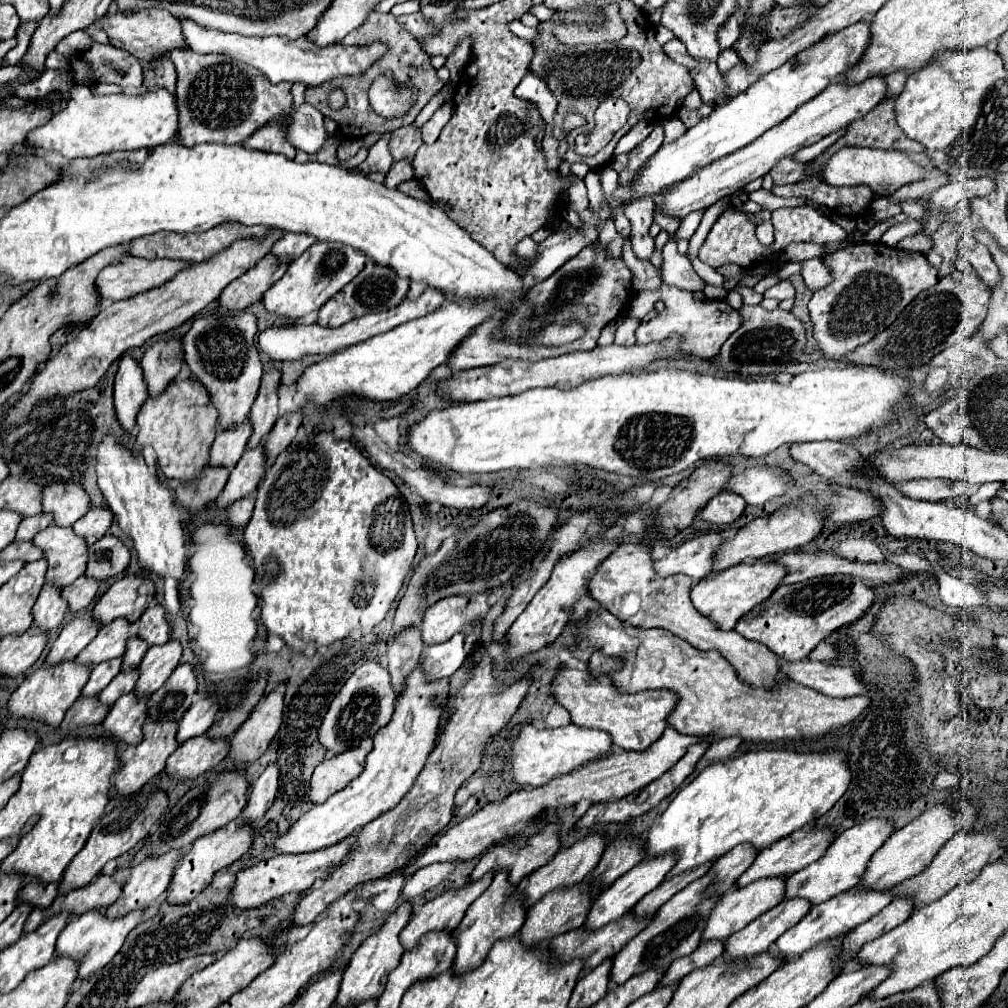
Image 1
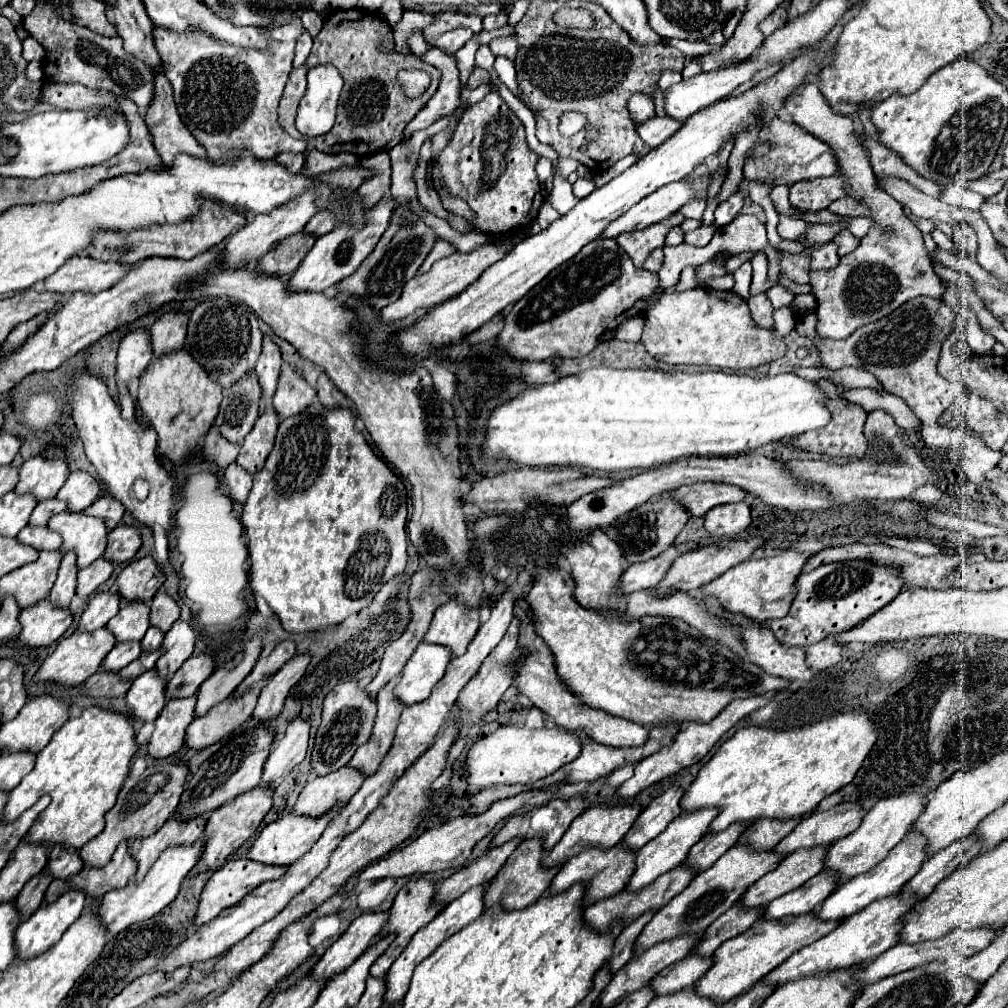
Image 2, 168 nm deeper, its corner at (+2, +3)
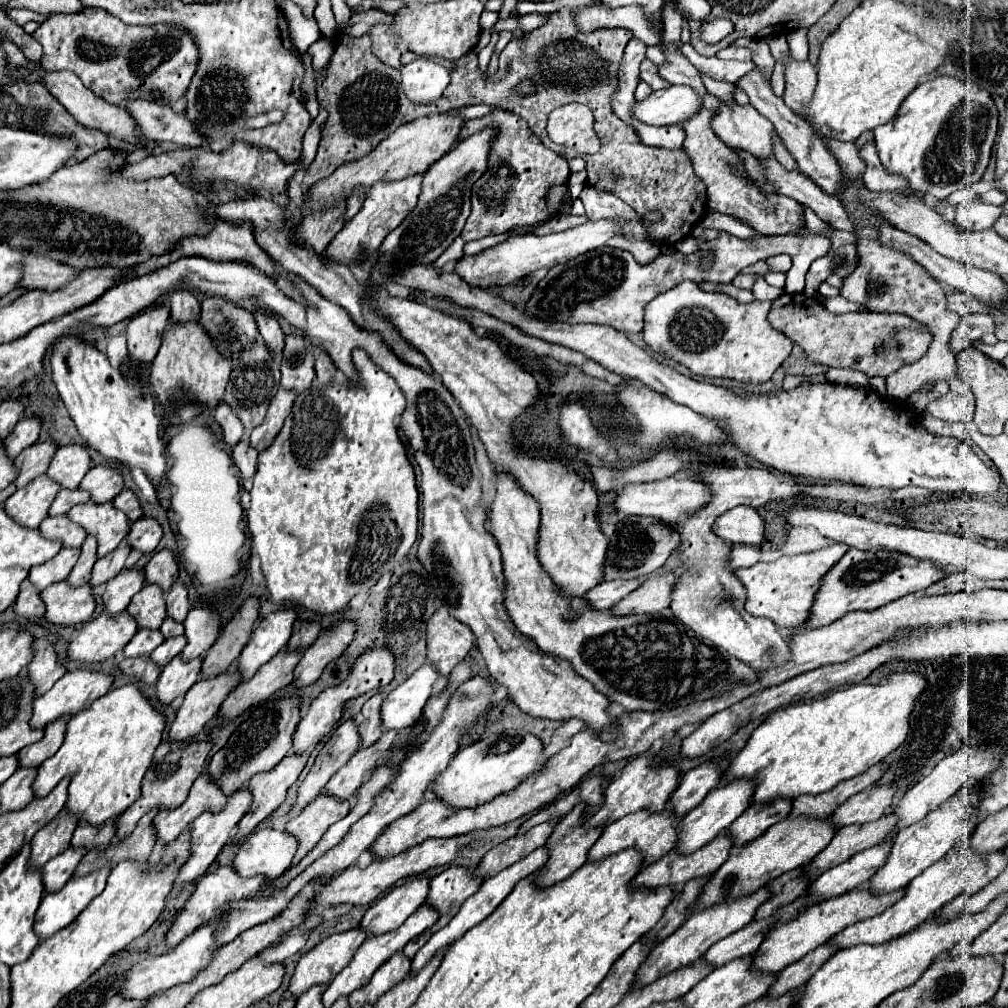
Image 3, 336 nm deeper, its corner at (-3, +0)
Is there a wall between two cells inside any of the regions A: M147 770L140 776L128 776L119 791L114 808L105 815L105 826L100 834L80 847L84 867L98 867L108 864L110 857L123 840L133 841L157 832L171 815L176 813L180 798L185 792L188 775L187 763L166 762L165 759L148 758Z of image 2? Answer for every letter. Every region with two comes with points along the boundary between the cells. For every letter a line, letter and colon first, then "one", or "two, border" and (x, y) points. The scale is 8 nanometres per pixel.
A: one

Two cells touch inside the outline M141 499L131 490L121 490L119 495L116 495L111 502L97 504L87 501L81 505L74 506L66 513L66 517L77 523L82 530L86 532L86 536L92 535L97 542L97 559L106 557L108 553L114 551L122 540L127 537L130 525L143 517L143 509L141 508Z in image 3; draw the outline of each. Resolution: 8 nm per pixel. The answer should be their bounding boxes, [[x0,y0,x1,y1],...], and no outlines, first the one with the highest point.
[[112,490,143,524],[65,501,130,559]]

